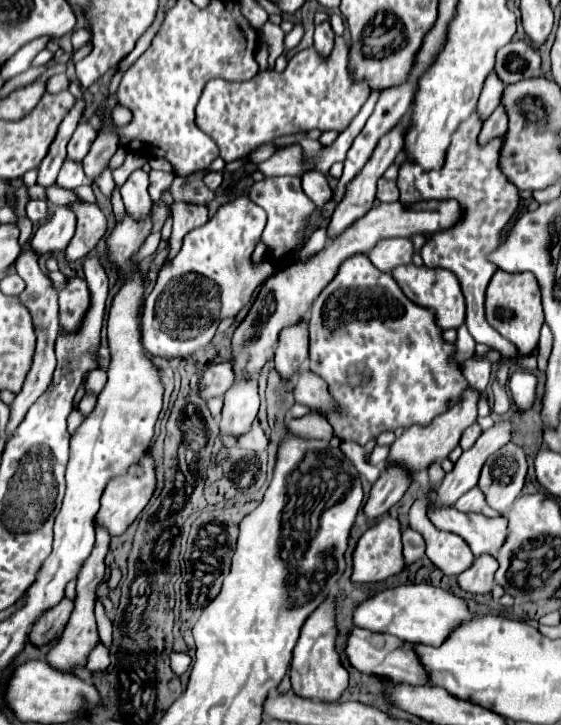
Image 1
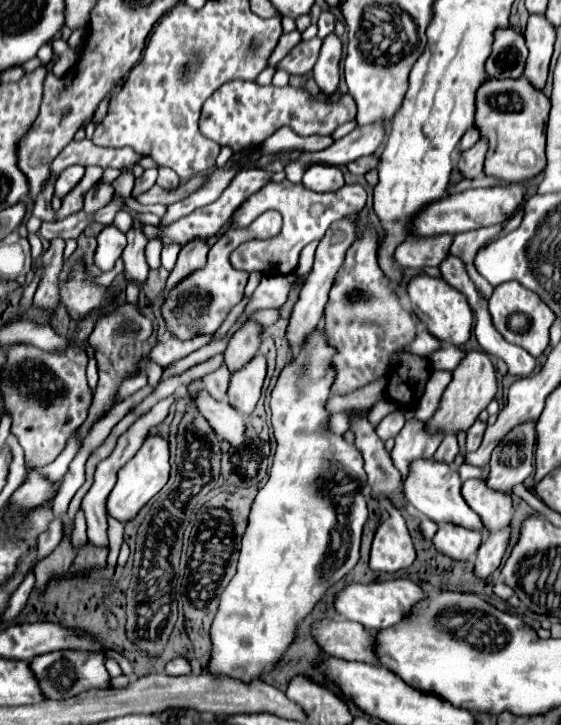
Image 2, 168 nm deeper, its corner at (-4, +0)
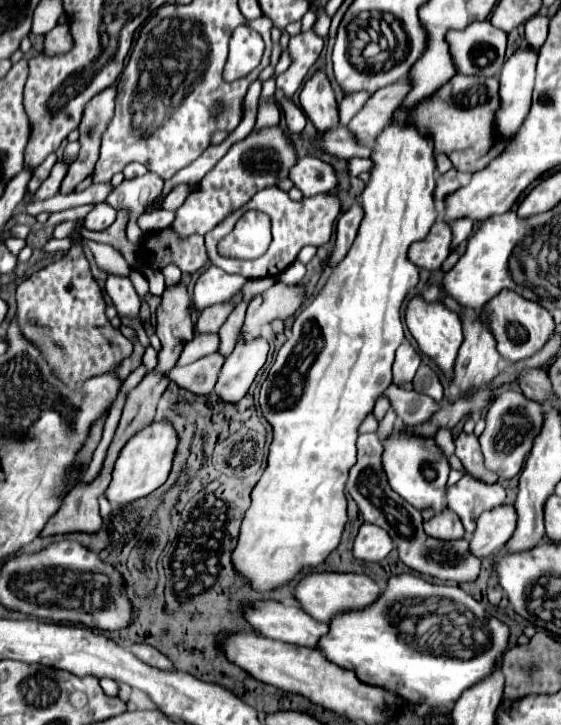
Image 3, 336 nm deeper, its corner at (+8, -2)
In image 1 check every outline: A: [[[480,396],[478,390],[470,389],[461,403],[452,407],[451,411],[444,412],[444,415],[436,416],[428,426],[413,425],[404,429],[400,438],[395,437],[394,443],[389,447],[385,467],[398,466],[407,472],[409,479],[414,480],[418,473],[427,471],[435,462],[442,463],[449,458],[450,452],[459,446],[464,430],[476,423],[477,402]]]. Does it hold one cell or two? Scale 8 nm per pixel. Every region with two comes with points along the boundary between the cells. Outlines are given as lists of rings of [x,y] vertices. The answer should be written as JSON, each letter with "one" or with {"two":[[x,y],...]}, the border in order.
{"A":"one"}

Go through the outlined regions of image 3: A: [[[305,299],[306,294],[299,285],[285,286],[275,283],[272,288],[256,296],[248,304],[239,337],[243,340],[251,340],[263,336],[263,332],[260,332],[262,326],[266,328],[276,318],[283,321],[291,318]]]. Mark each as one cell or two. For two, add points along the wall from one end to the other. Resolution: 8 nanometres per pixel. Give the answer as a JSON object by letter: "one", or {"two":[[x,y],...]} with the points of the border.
{"A":"one"}

